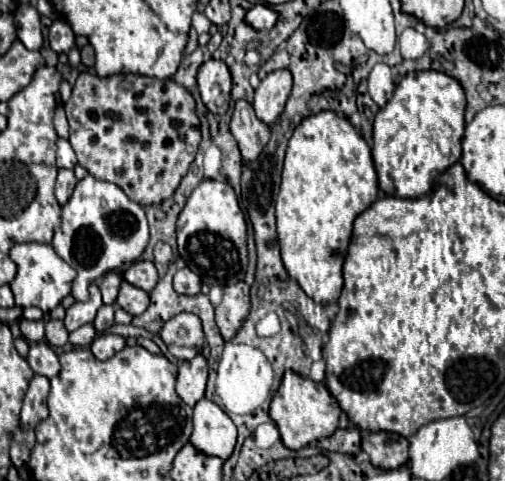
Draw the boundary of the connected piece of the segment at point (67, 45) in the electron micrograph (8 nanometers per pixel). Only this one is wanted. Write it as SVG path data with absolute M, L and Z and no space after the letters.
M63 19L53 21L53 25L49 27L49 43L51 43L51 49L57 53L71 51L75 47L75 33L71 25Z

